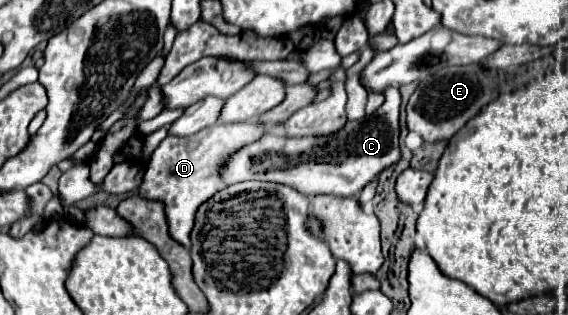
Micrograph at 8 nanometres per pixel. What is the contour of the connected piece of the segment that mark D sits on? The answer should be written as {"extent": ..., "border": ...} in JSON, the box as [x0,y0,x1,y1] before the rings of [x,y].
{"extent":[138,122,266,246],"border":[[[240,122],[240,124],[214,124],[198,134],[188,138],[166,136],[160,146],[154,150],[152,160],[148,162],[144,180],[138,192],[144,198],[158,198],[166,204],[166,218],[170,236],[182,246],[190,246],[190,230],[194,226],[194,214],[202,202],[212,198],[226,184],[220,180],[220,164],[224,158],[238,148],[256,142],[266,132],[266,126],[260,122]]]}

